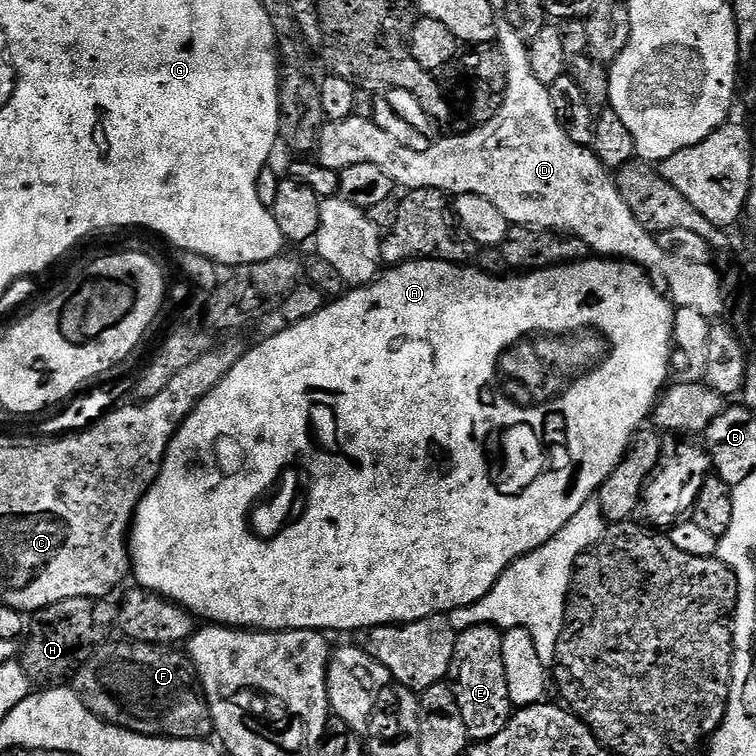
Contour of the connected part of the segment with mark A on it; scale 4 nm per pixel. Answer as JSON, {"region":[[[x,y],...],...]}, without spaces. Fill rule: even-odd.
{"region":[[[585,258],[577,260],[575,264],[560,264],[556,268],[538,268],[525,271],[523,274],[505,274],[503,276],[488,276],[475,267],[448,264],[444,260],[409,260],[403,264],[389,267],[387,270],[381,271],[369,284],[353,287],[351,290],[345,291],[339,298],[325,303],[324,308],[318,310],[318,314],[297,324],[288,324],[281,332],[266,337],[261,344],[256,344],[253,348],[249,347],[245,351],[244,357],[226,374],[226,378],[222,378],[222,382],[218,382],[218,386],[214,386],[214,390],[210,390],[210,394],[206,394],[206,398],[202,398],[196,403],[192,413],[178,425],[176,432],[172,435],[168,452],[160,467],[160,474],[152,484],[151,491],[140,500],[140,504],[136,508],[136,519],[130,529],[131,575],[134,580],[136,576],[135,583],[139,587],[147,588],[149,592],[156,592],[165,599],[175,601],[181,608],[192,613],[193,617],[200,619],[201,616],[204,622],[211,622],[216,626],[262,632],[293,632],[307,628],[313,630],[333,628],[336,632],[352,632],[355,628],[371,630],[383,624],[409,624],[422,618],[451,614],[456,608],[470,606],[481,600],[491,590],[494,582],[498,582],[500,575],[515,560],[538,550],[538,546],[550,542],[550,538],[554,538],[554,534],[558,534],[558,530],[562,530],[562,526],[566,526],[566,522],[570,522],[570,518],[574,518],[574,514],[578,514],[578,510],[582,510],[584,503],[599,493],[601,486],[610,478],[610,474],[614,474],[614,470],[628,452],[628,447],[636,439],[636,433],[645,427],[661,392],[669,383],[668,367],[672,368],[674,364],[672,354],[674,356],[673,328],[675,324],[676,313],[671,299],[657,287],[648,273],[642,271],[636,264],[629,264],[627,260]],[[292,459],[305,460],[308,468],[312,468],[312,473],[316,476],[316,504],[312,504],[312,516],[308,516],[307,522],[300,524],[300,528],[293,528],[291,534],[286,538],[274,542],[274,546],[261,546],[260,540],[252,540],[250,529],[245,530],[244,515],[251,514],[250,502],[254,498],[258,498],[258,494],[266,494],[268,479],[275,476],[275,471],[281,470],[287,460]]]}

